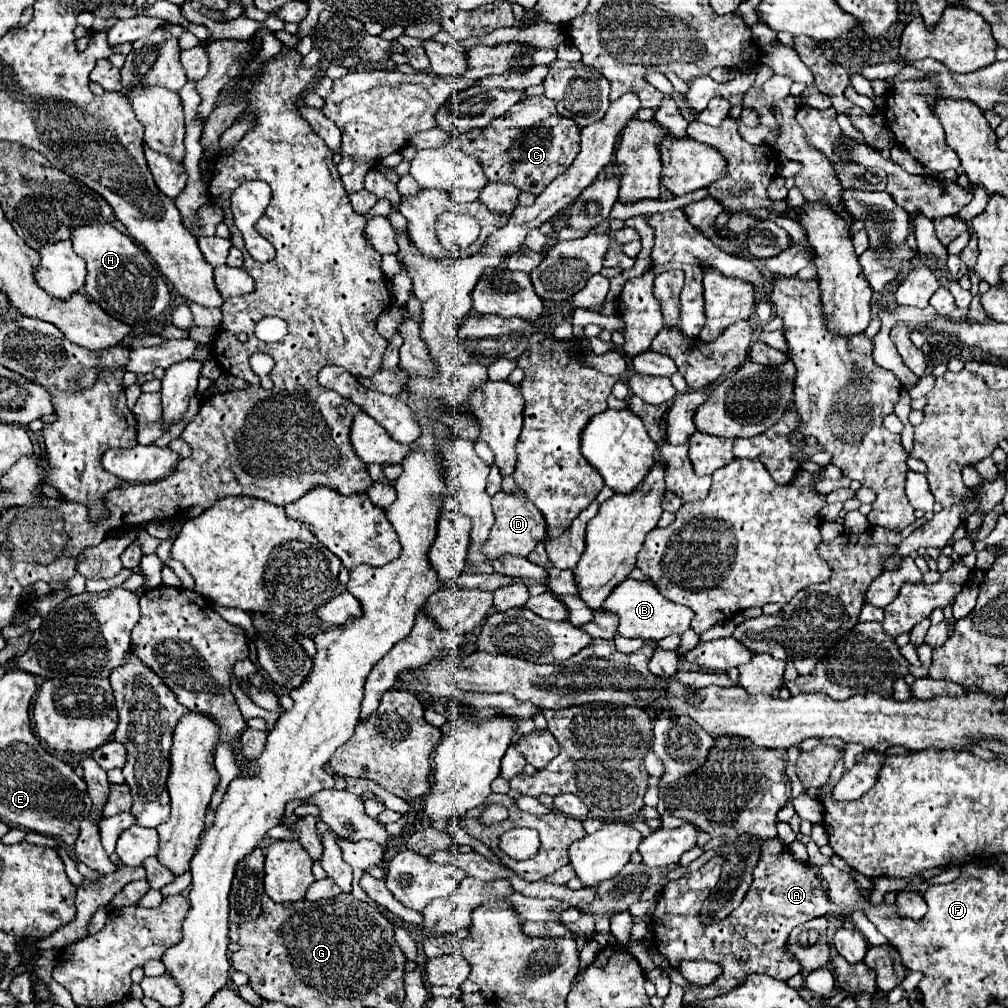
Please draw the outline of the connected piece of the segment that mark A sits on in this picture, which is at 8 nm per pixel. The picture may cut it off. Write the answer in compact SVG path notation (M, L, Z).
M774 838L762 846L760 862L754 868L754 882L740 908L726 920L704 926L698 918L698 910L710 890L718 884L720 866L722 858L714 856L700 870L668 882L650 924L656 950L666 956L674 968L678 968L680 960L710 960L724 970L712 986L694 986L694 990L686 990L684 1002L688 1004L722 996L734 990L734 986L740 986L750 974L768 974L776 980L792 978L802 970L802 964L786 950L790 930L806 920L824 916L830 910L830 898L822 888L816 868L796 860L784 842Z

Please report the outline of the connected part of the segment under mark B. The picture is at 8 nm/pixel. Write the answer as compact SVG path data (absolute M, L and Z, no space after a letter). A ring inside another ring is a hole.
M632 578L624 580L622 584L618 584L612 590L612 594L602 604L602 610L612 612L620 618L620 626L618 626L620 636L624 636L624 638L644 638L644 640L662 640L670 634L682 634L684 630L690 628L690 620L694 618L690 608L666 600L650 580L638 582L638 580L632 580Z

